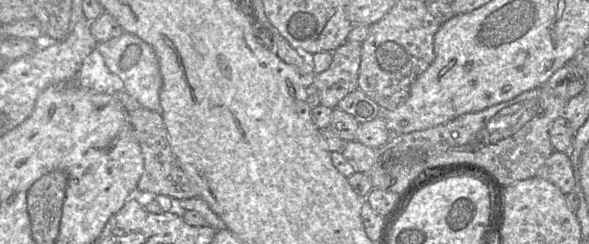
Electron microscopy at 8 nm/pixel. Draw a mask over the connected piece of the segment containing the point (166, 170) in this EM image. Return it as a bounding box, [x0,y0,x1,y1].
[128,107,198,199]

